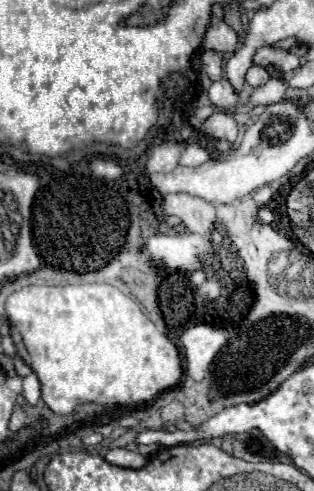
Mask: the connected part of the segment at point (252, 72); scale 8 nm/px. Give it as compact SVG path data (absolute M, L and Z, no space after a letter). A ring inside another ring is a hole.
M250 67L246 73L246 83L250 83L252 87L260 87L270 79L270 75L266 73L264 67Z

